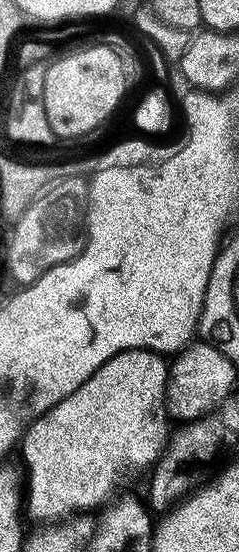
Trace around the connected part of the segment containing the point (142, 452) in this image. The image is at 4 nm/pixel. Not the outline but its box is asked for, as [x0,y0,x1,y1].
[20,349,174,523]

